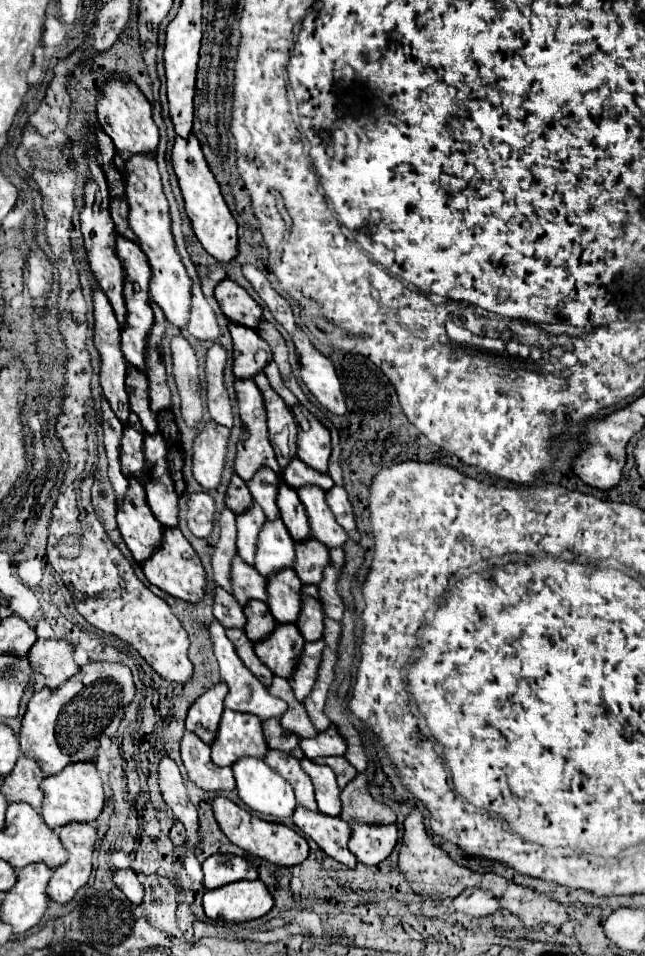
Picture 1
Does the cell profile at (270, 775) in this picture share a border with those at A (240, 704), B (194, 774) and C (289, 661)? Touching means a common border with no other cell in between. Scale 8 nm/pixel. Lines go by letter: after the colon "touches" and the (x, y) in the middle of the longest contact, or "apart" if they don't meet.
A: apart
B: touches (233, 776)
C: apart

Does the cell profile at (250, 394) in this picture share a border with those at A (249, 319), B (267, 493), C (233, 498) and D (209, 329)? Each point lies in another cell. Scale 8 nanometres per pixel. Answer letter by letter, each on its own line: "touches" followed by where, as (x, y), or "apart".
A: apart
B: touches (260, 470)
C: touches (240, 477)
D: apart

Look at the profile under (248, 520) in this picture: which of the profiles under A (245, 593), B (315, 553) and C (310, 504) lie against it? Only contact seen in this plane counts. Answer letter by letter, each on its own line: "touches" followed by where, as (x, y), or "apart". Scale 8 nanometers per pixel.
A: touches (245, 561)
B: apart
C: apart

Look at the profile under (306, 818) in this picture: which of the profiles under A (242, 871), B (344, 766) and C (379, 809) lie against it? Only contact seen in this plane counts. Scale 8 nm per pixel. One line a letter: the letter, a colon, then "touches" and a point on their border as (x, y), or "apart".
A: apart
B: apart
C: touches (344, 819)

